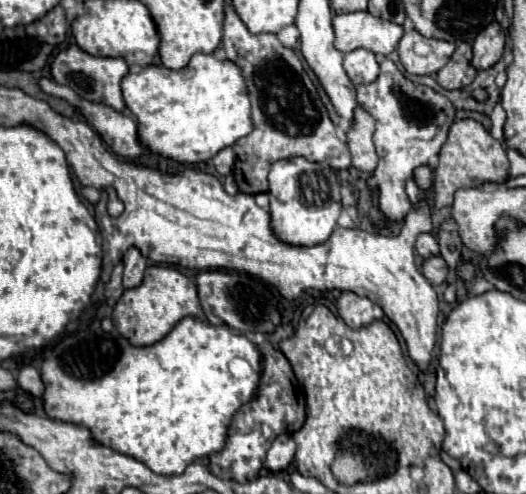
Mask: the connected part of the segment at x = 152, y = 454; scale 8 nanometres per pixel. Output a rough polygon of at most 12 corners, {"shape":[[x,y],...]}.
{"shape":[[186,316],[66,336],[50,418],[178,474],[224,448],[262,354]]}

